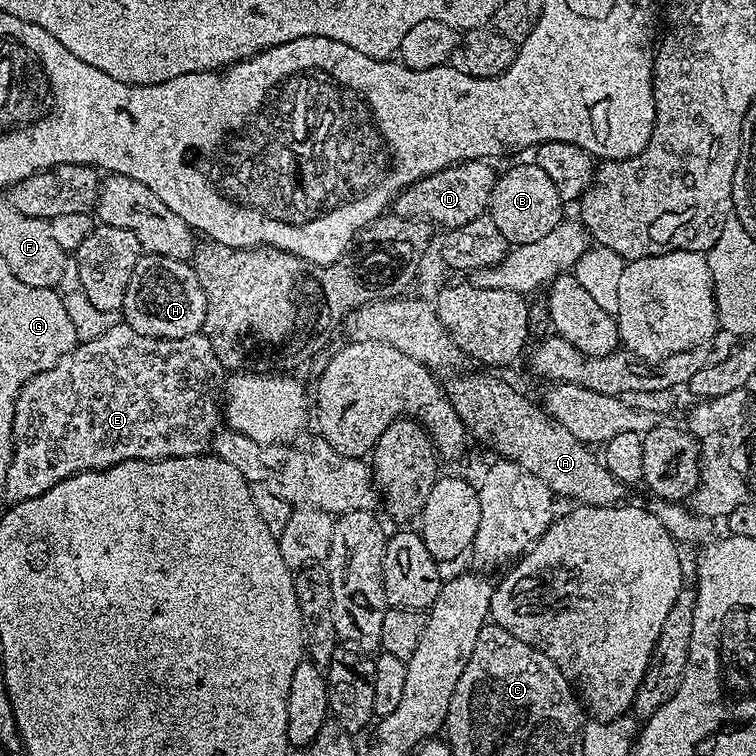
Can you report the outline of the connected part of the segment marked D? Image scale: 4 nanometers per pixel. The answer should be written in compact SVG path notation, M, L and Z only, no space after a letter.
M487 159L465 160L443 168L441 172L423 177L418 184L421 189L424 188L424 192L416 192L418 190L415 187L401 191L394 204L395 211L407 218L416 209L420 215L427 214L433 225L441 224L444 230L474 222L489 211L492 191L498 177L497 170L495 171L488 164L491 163Z

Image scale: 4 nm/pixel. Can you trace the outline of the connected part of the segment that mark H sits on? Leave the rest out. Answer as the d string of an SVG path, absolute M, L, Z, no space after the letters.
M157 259L138 280L134 294L124 300L122 316L138 334L159 336L161 340L186 338L203 329L206 318L207 294L201 285L195 267L182 260Z

